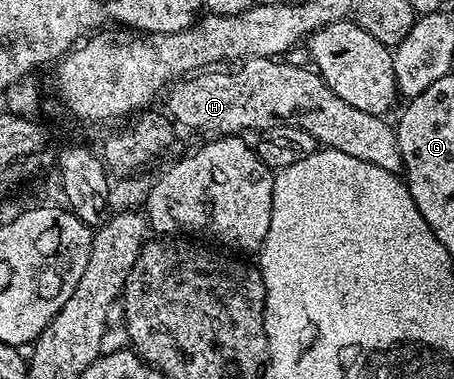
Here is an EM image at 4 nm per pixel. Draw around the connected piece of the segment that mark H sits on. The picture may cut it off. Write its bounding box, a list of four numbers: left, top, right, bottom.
[166,56,403,174]

